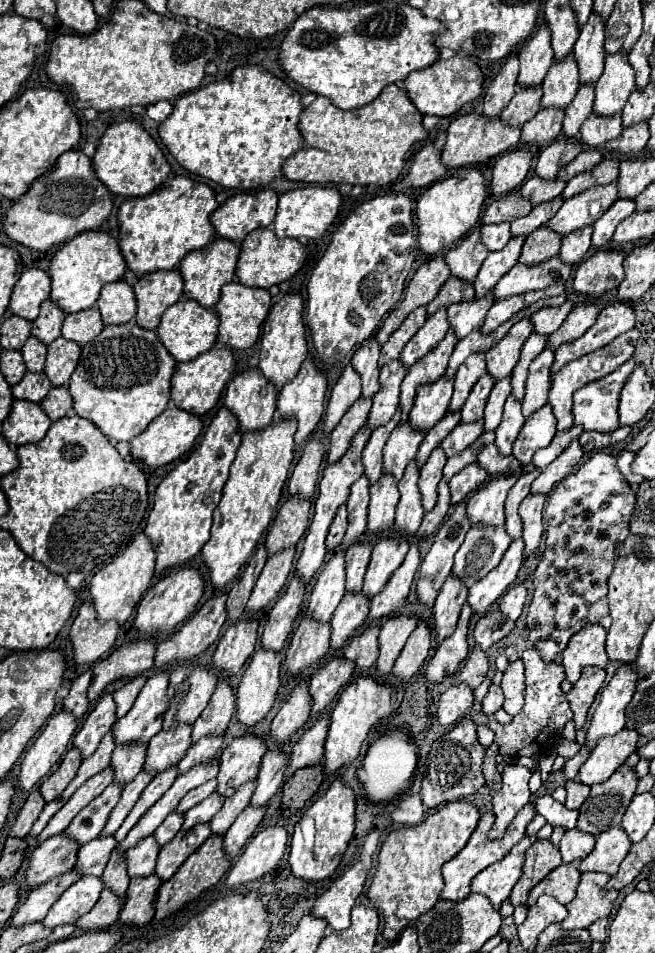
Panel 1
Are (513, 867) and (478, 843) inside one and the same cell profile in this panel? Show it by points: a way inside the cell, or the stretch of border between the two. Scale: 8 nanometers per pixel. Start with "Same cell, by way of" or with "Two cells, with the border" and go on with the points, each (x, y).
Two cells, with the border (471, 892), (473, 878), (487, 868), (487, 866), (505, 858), (513, 849), (513, 846), (519, 844), (527, 835)

